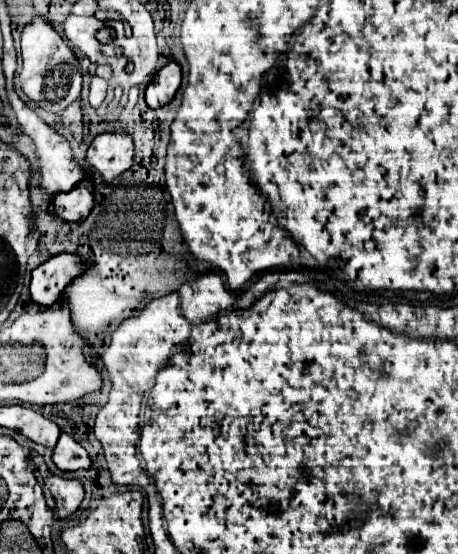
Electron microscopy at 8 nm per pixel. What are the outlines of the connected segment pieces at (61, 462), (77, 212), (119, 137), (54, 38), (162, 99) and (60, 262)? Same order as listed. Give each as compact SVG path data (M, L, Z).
M62 433L58 439L58 445L54 447L54 455L52 455L56 467L60 471L78 471L78 469L90 469L92 459L86 453L86 449L80 447L80 443L76 443L70 435Z
M84 179L80 181L70 193L66 193L64 197L58 197L52 205L50 205L50 213L62 221L68 223L76 223L88 217L90 209L94 205L94 197L92 197L92 181Z
M122 133L98 135L86 153L86 163L96 171L102 181L110 183L114 177L130 169L134 155L134 143Z
M36 17L22 31L22 71L20 87L40 109L48 113L58 113L66 109L74 99L80 97L82 75L78 71L78 59L64 39L52 29L50 21Z
M168 63L162 67L146 87L146 103L152 109L160 109L172 101L180 87L180 67L178 63Z
M70 253L50 257L46 263L38 265L32 271L32 281L30 281L32 301L42 307L54 305L64 287L80 273L82 273L82 261L78 257Z

